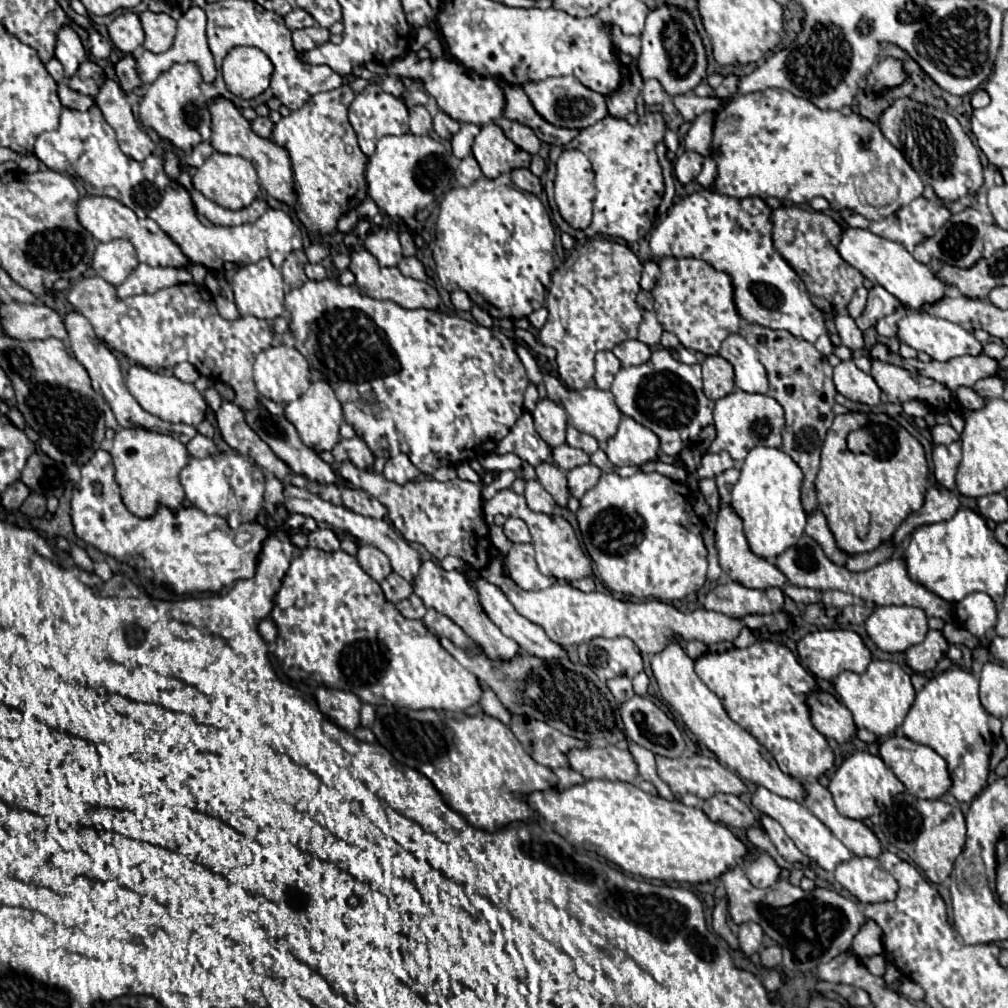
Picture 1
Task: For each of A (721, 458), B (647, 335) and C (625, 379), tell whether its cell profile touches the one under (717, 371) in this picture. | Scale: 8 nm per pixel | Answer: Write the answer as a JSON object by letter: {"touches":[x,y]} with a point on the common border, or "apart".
{"A":"apart","B":"apart","C":{"touches":[702,385]}}

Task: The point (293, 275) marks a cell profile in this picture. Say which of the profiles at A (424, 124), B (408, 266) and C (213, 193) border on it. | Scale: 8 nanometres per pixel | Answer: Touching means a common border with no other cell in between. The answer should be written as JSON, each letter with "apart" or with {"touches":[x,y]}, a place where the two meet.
{"A":"apart","B":"apart","C":"apart"}

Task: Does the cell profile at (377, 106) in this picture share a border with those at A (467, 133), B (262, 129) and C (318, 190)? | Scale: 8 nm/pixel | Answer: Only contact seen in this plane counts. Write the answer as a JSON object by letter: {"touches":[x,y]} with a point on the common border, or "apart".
{"A":"apart","B":"apart","C":{"touches":[353,128]}}

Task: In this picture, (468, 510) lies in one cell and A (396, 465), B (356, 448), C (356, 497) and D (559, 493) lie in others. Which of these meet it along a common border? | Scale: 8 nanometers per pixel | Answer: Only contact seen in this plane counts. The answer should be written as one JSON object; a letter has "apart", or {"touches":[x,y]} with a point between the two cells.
{"A":{"touches":[399,483]},"B":{"touches":[353,465]},"C":{"touches":[370,495]},"D":"apart"}

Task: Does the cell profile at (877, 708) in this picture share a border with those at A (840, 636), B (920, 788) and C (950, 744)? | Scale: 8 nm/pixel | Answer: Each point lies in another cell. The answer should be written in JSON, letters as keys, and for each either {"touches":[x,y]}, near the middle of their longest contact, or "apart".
{"A":{"touches":[854,671]},"B":{"touches":[888,736]},"C":{"touches":[908,711]}}

